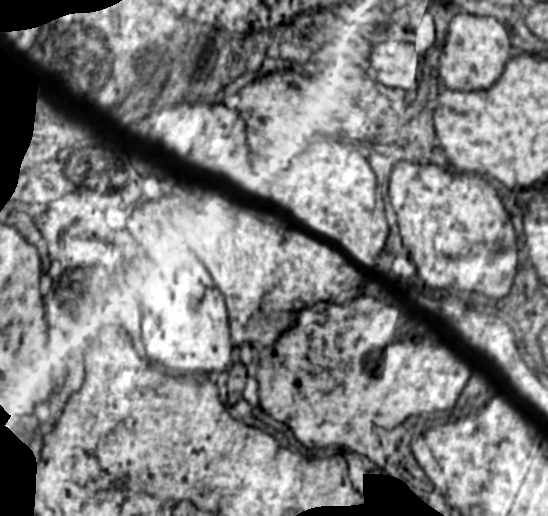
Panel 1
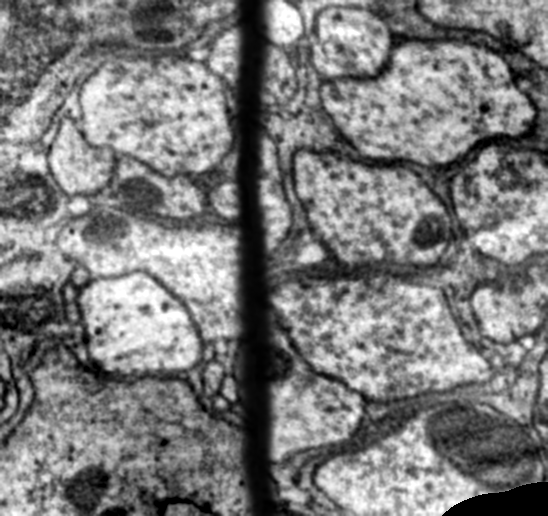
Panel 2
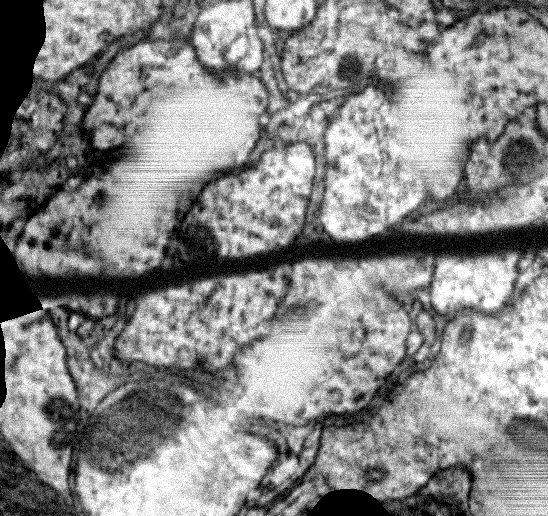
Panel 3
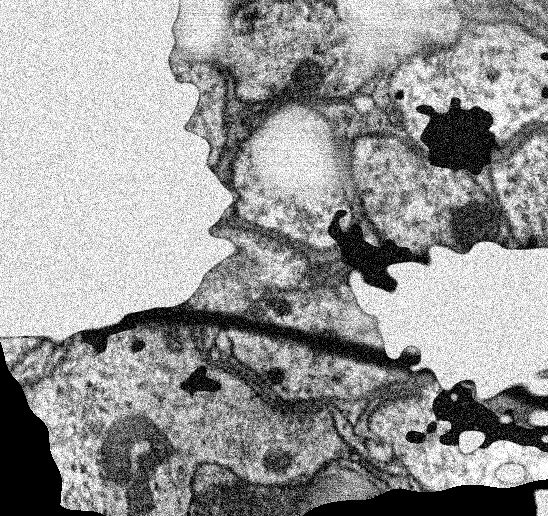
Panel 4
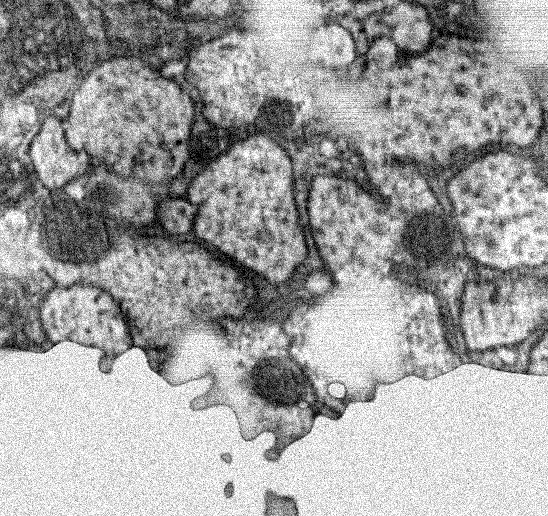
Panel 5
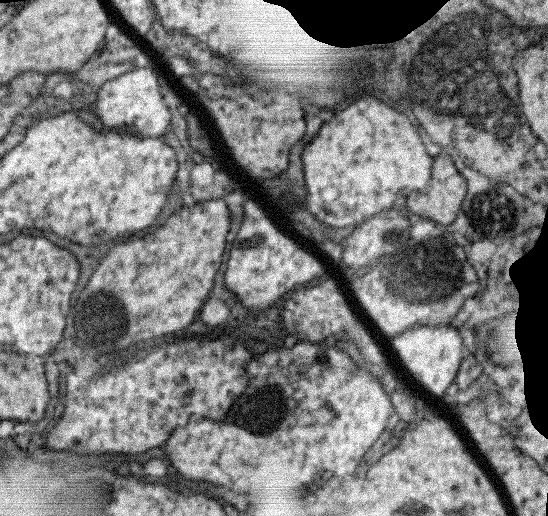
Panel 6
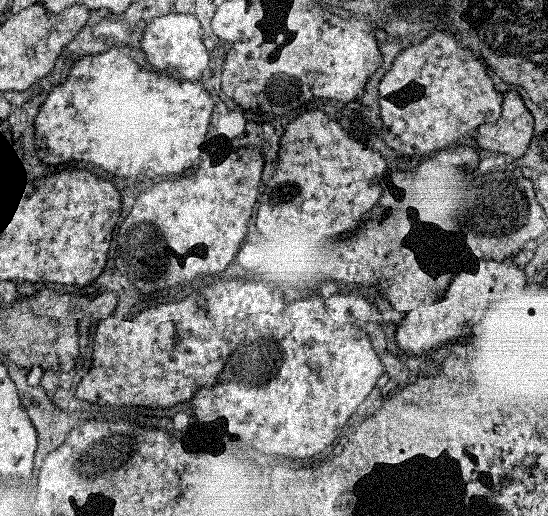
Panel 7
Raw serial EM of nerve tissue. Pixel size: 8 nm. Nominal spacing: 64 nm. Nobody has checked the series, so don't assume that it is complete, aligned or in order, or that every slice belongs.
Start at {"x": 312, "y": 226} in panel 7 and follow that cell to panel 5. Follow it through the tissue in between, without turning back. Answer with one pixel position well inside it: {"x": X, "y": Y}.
{"x": 245, "y": 199}

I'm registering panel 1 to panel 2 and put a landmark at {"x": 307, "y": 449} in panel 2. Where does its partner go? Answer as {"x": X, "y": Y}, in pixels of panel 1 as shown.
{"x": 406, "y": 413}

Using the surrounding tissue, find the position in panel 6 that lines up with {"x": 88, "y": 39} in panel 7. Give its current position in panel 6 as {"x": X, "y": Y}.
{"x": 44, "y": 102}

